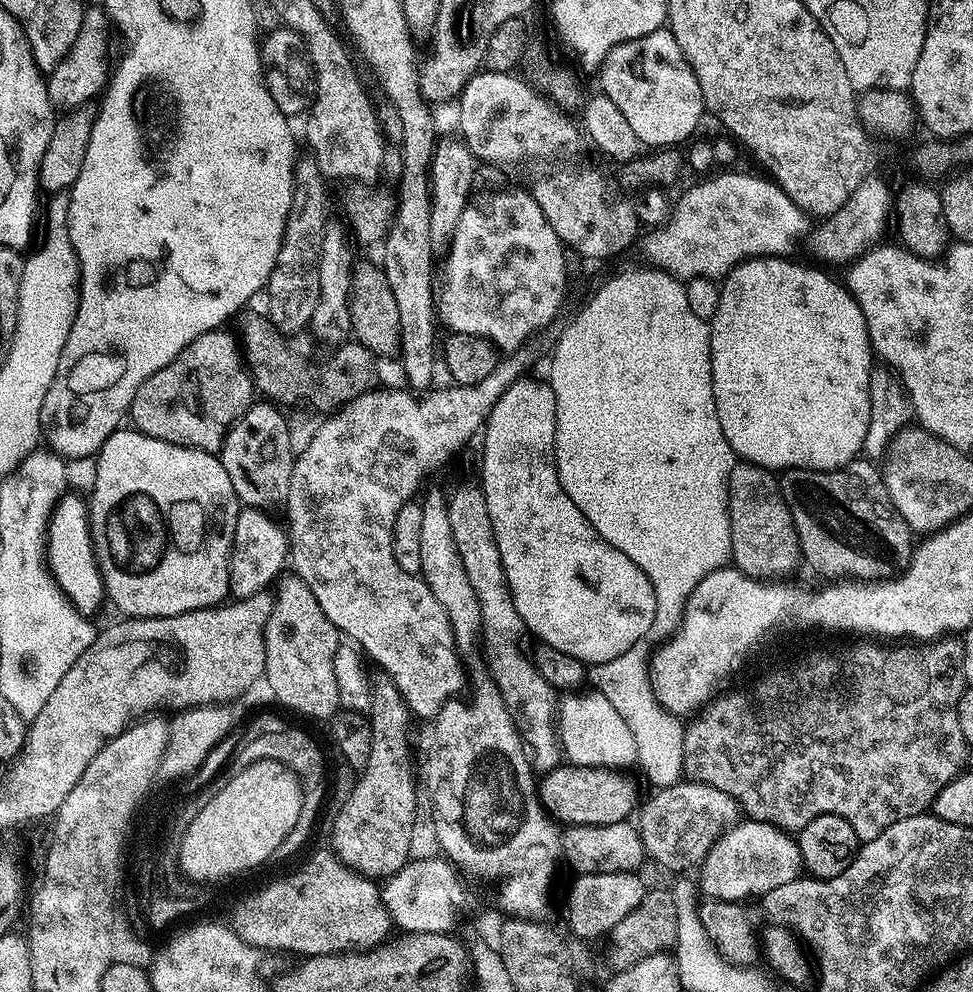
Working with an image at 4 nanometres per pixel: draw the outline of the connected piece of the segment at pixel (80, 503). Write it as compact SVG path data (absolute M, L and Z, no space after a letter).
M65 494L57 502L52 518L48 521L46 567L61 592L81 615L91 617L91 612L98 611L100 603L105 603L104 573L100 571L94 543L94 524L90 519L90 504L85 497L83 500L80 496Z

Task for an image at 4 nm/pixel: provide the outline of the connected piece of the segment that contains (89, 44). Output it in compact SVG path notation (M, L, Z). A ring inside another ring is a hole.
M89 7L85 11L82 30L70 54L52 72L47 73L48 97L52 107L61 113L85 107L89 102L95 101L106 87L110 70L108 66L104 66L104 58L108 54L108 44L104 41L104 24L106 25L106 17L103 7Z

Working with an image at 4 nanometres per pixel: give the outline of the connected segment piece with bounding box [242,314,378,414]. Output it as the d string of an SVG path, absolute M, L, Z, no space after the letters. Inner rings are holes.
M267 315L252 316L245 322L242 348L250 363L255 391L264 395L261 397L280 406L301 400L324 412L320 414L333 414L373 387L372 379L376 376L378 360L366 346L355 342L337 343L333 347L336 349L328 356L328 365L324 365L312 361L313 341L299 340L293 342L281 334Z

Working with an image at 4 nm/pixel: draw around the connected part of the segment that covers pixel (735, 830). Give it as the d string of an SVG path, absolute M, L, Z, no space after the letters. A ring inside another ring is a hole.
M744 818L716 840L703 863L699 865L700 880L698 879L698 882L702 888L704 886L708 891L707 895L713 900L744 902L747 901L747 896L764 896L767 892L776 892L779 888L786 887L787 884L795 885L801 879L803 868L804 858L795 835L761 820Z

